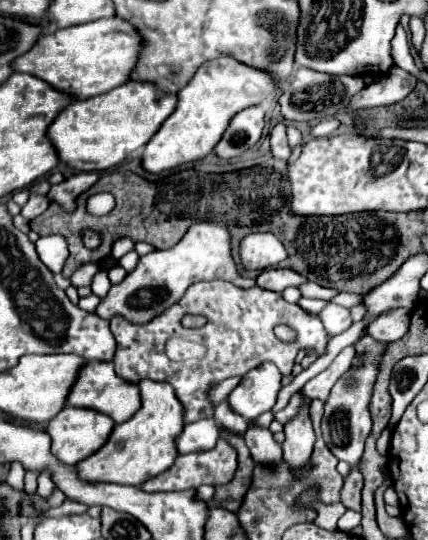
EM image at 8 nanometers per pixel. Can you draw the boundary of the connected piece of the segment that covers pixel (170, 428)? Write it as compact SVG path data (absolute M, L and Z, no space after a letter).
M141 380L141 408L123 424L117 424L111 432L111 438L95 452L91 458L77 462L75 470L83 482L113 482L139 486L151 476L167 470L177 458L175 436L183 430L183 412L181 404L175 398L175 392L165 382Z

